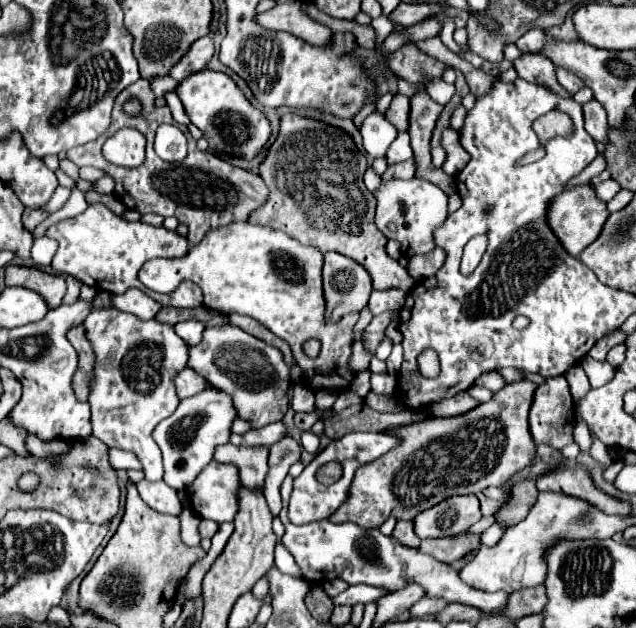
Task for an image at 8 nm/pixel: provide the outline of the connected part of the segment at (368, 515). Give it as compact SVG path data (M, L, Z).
M529 380L513 382L513 384L507 384L503 390L495 392L493 400L479 404L475 410L471 410L471 412L467 412L467 414L463 414L463 416L455 416L455 418L427 418L427 420L423 420L423 422L417 422L417 424L409 424L409 426L405 426L405 428L399 428L399 430L393 432L393 434L403 436L403 444L401 444L399 448L393 448L391 452L387 452L387 456L381 456L379 460L375 460L375 462L371 462L371 464L359 468L359 472L355 474L355 480L353 480L353 484L351 484L349 500L347 500L335 514L331 514L329 520L335 522L335 524L341 524L341 522L355 522L355 524L361 526L361 528L379 528L379 526L381 526L387 518L391 518L391 516L393 516L395 520L415 520L417 514L421 514L421 512L433 508L435 504L439 504L441 500L451 498L451 496L459 496L459 494L479 494L479 492L483 492L487 486L497 486L497 488L507 486L509 480L511 480L519 470L523 470L523 468L527 466L527 462L529 462L529 458L531 458L531 452L535 450L535 444L533 444L533 440L531 440L531 434L529 434L529 426L527 426L527 424L529 424L529 422L527 422L527 414L529 414L529 406L531 406L531 402L533 402L535 388L537 388L537 384L533 384L533 382L529 382Z

